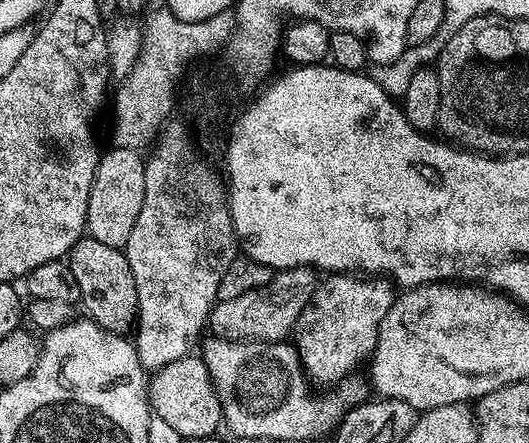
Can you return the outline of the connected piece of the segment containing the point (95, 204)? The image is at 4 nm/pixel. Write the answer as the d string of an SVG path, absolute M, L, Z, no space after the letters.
M108 147L100 155L99 165L93 178L93 186L89 190L89 210L87 211L86 235L97 238L97 242L105 242L105 246L113 246L116 250L126 249L129 234L133 230L133 222L141 214L141 206L145 198L144 157L134 148Z

